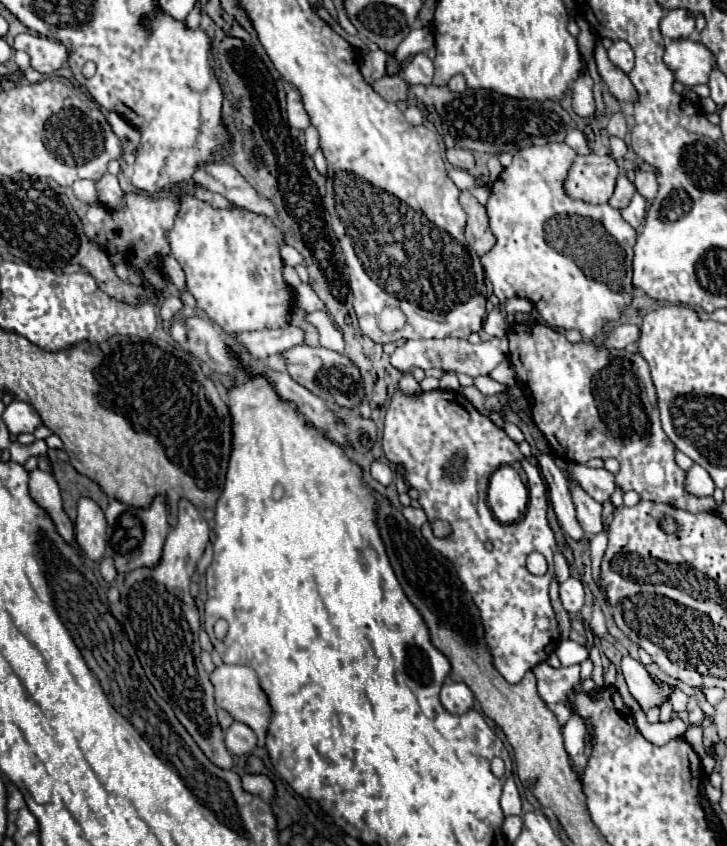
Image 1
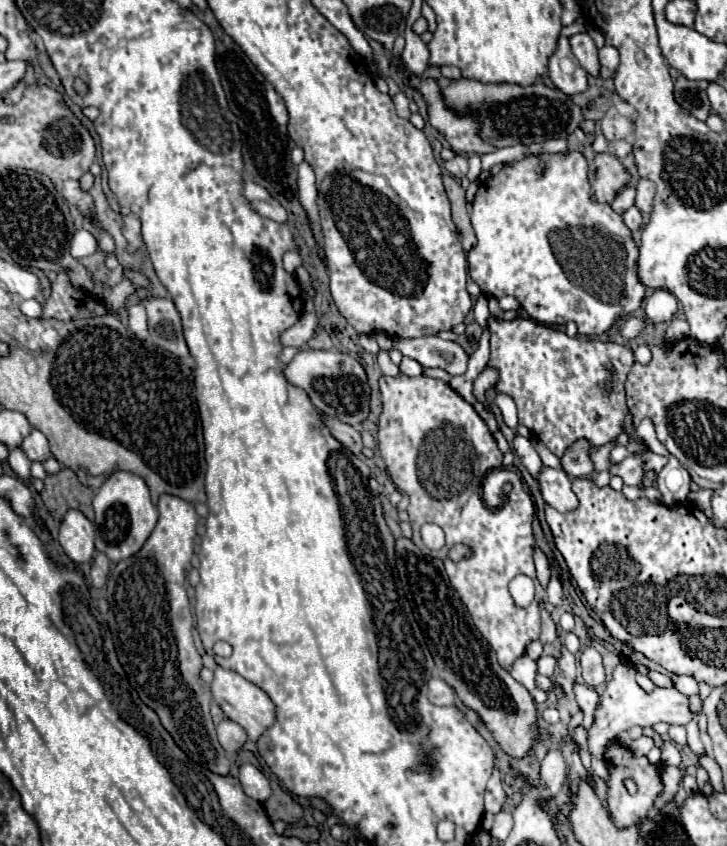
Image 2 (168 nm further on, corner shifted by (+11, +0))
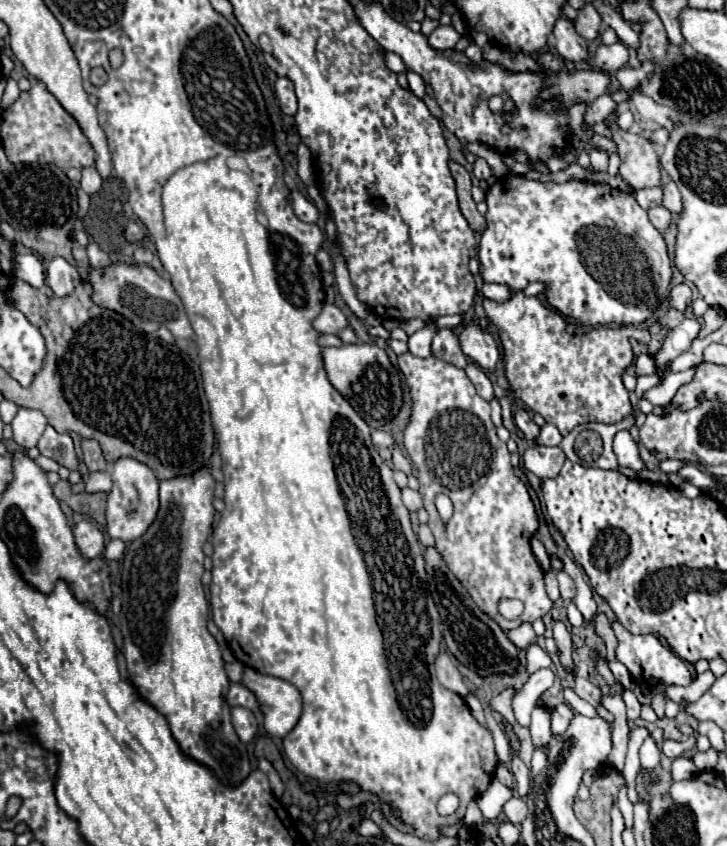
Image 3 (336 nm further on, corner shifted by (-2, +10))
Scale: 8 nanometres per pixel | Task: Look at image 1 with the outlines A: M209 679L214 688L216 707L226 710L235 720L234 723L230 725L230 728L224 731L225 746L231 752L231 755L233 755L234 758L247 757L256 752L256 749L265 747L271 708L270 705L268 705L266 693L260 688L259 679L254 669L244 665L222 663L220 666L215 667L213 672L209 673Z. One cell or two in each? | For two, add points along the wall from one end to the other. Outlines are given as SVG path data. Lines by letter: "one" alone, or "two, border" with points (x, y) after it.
A: two, border (235, 721), (242, 721), (254, 732), (257, 748)

